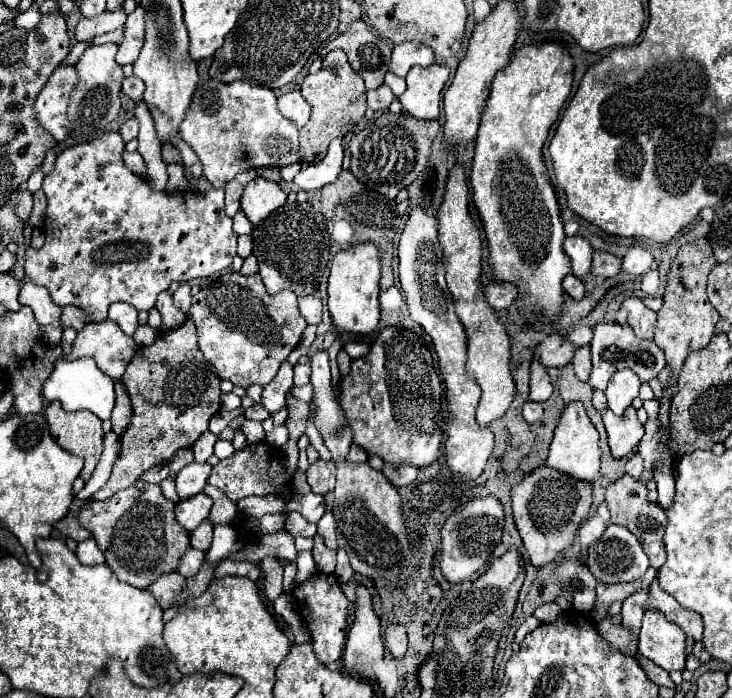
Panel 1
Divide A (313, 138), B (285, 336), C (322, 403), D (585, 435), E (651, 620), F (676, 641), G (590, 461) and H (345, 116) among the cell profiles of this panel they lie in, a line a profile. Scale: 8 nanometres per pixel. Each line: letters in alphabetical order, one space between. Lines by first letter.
A H
B
C
D G
E F

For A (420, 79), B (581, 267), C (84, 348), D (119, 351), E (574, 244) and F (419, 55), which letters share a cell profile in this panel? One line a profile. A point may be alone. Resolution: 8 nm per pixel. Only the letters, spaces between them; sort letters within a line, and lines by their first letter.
A
B E
C D
F

